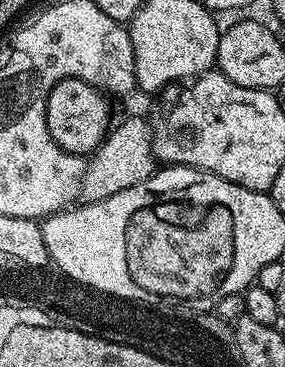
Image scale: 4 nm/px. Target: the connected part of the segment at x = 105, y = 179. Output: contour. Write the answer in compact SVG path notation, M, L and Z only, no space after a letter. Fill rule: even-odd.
M127 116L123 121L116 123L110 129L106 140L95 150L93 157L87 166L87 173L83 175L83 186L81 196L86 203L101 202L121 190L129 190L129 186L137 186L137 182L145 182L157 171L157 161L153 154L153 124L150 119L146 120L143 116Z

